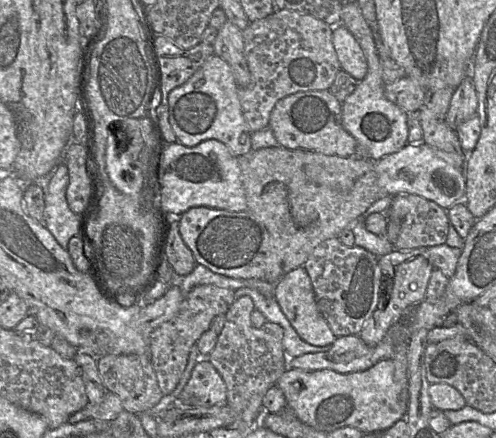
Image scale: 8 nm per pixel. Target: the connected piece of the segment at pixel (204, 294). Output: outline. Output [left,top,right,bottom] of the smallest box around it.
[149,285,235,396]

